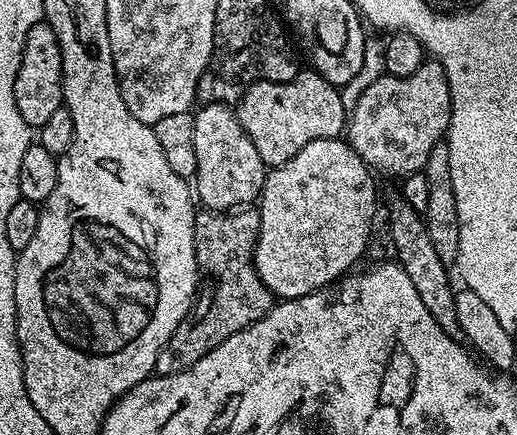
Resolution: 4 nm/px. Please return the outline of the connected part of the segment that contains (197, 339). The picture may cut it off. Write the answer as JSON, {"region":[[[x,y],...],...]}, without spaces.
{"region":[[[243,207],[238,211],[200,208],[195,215],[195,258],[199,264],[199,283],[195,300],[190,313],[173,331],[167,348],[157,355],[155,373],[160,377],[173,375],[193,367],[197,359],[209,355],[213,347],[225,343],[229,335],[237,335],[237,331],[245,331],[253,323],[260,321],[271,310],[273,298],[265,283],[255,270],[255,244],[259,238],[259,210],[255,207]]]}

